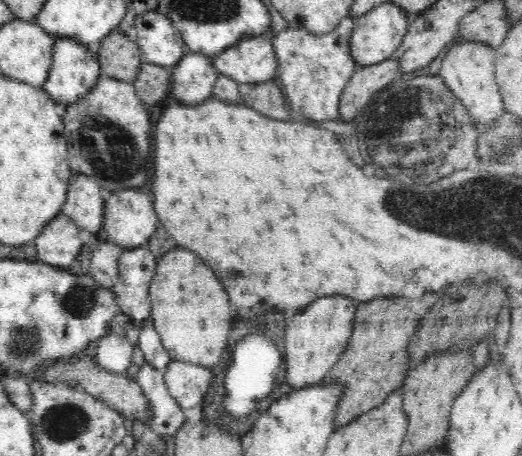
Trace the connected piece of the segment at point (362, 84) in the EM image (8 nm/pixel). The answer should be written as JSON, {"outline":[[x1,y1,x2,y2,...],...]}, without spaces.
{"outline":[[392,56,379,64,357,68,339,100,341,120,354,120,371,98,401,74,399,61]]}

